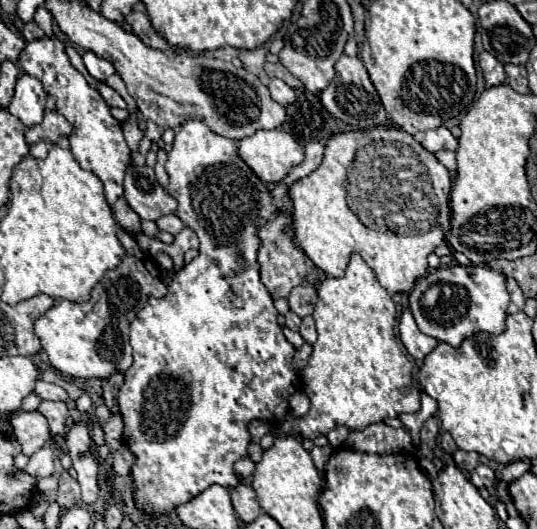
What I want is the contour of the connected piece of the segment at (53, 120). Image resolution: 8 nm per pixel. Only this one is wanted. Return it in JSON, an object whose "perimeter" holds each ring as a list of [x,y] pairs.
{"perimeter":[[[45,111],[45,119],[39,125],[25,129],[25,139],[29,145],[37,141],[57,143],[59,137],[69,137],[69,135],[71,135],[71,123],[57,111]]]}

